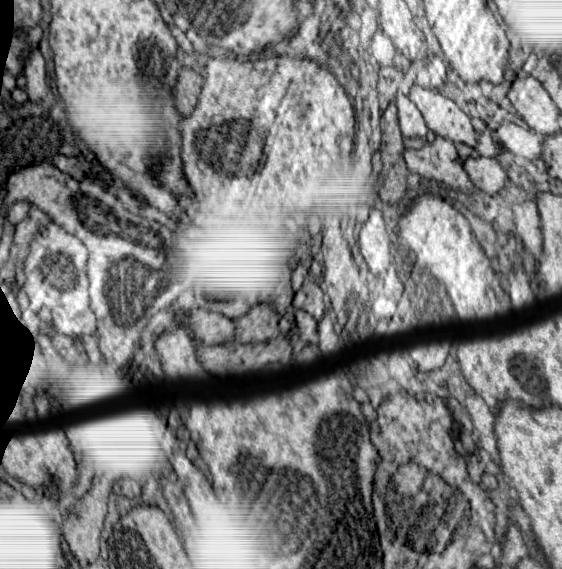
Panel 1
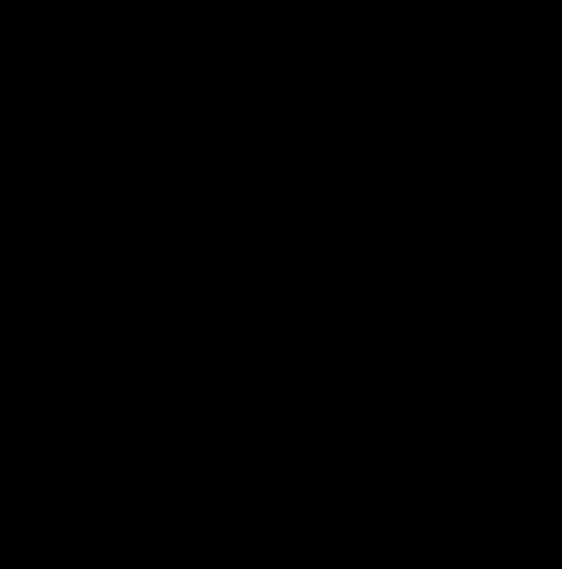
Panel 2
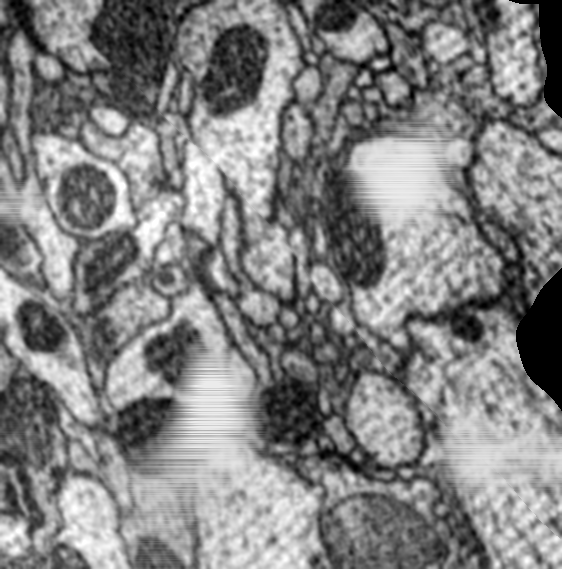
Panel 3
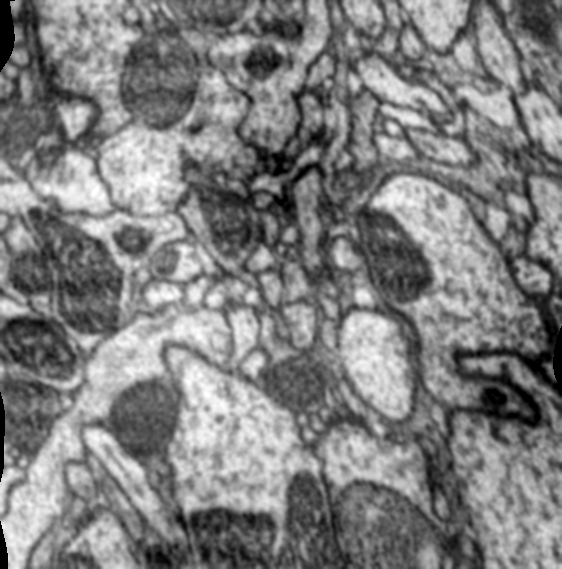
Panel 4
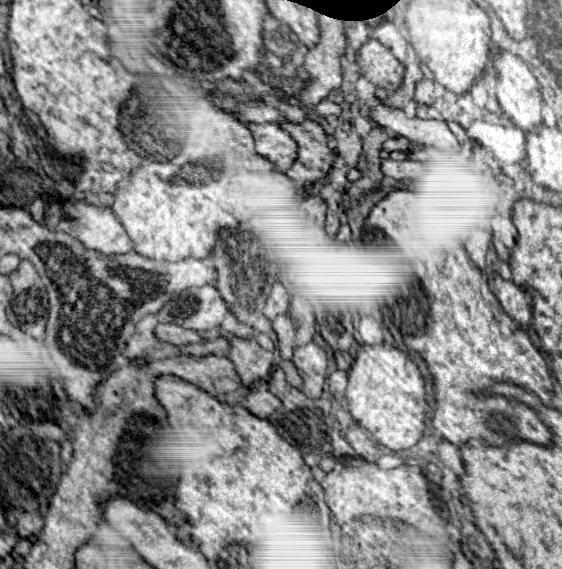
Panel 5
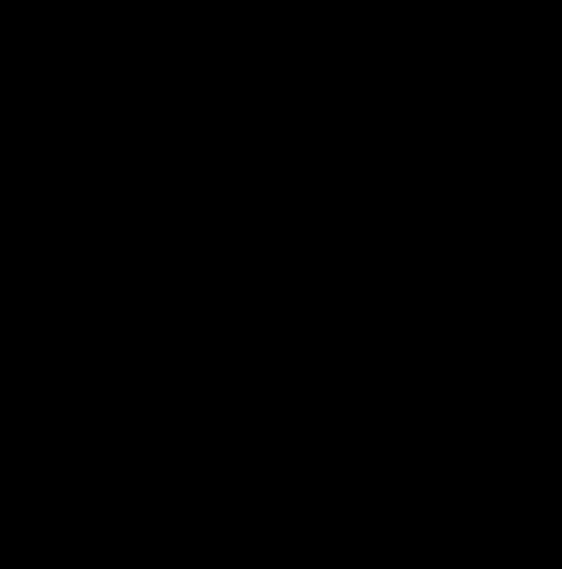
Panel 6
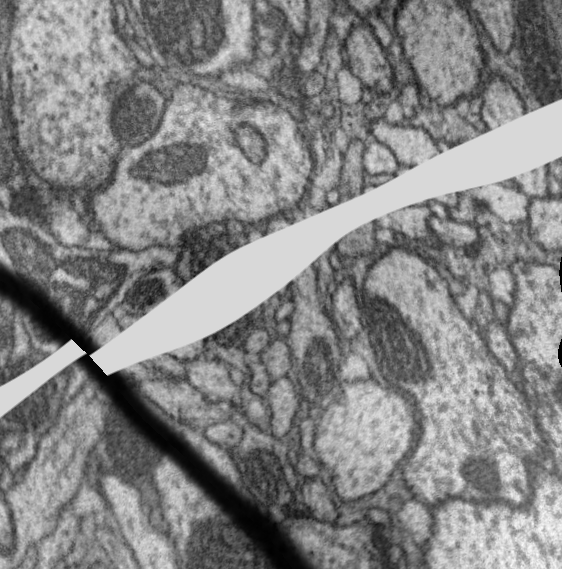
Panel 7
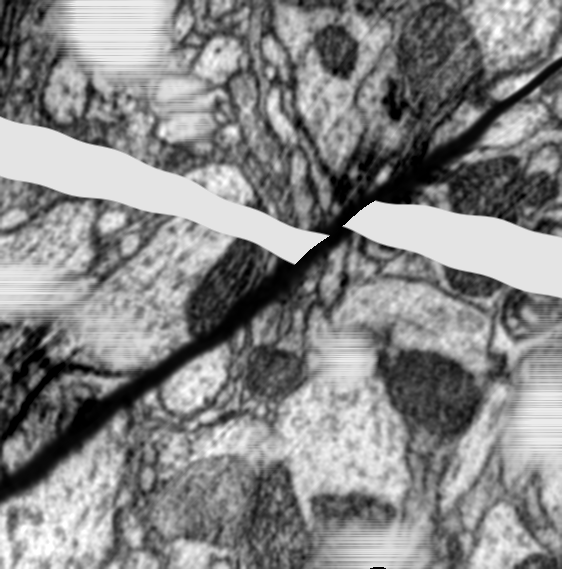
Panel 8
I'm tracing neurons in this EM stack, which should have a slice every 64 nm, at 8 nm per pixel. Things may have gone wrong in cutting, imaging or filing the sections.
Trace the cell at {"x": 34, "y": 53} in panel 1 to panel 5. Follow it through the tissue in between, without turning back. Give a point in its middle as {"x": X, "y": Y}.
{"x": 0, "y": 121}

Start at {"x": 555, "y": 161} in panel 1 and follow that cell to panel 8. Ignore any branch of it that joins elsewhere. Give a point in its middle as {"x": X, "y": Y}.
{"x": 68, "y": 86}

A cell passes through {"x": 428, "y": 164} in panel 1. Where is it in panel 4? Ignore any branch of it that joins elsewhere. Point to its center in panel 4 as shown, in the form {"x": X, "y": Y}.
{"x": 397, "y": 151}

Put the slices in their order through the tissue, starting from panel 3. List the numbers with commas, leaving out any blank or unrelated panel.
3, 8, 4, 5, 7, 1

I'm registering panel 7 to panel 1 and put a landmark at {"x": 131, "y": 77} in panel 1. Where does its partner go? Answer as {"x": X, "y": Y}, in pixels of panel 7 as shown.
{"x": 90, "y": 99}

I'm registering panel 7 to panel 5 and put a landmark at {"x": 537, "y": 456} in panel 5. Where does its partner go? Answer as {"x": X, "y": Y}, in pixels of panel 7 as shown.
{"x": 504, "y": 506}

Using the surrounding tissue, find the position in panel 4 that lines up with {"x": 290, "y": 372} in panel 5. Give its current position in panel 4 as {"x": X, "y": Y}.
{"x": 281, "y": 323}

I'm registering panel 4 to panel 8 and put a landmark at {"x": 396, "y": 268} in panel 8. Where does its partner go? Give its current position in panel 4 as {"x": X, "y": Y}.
{"x": 159, "y": 293}

